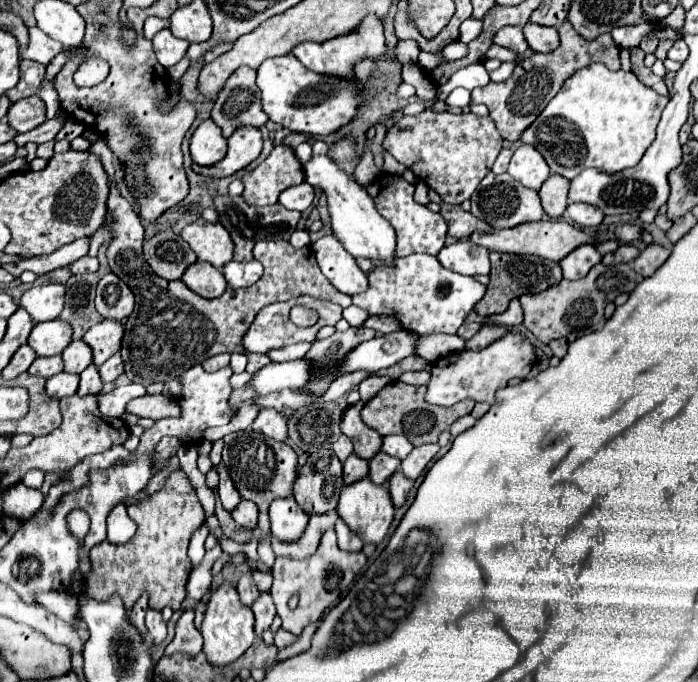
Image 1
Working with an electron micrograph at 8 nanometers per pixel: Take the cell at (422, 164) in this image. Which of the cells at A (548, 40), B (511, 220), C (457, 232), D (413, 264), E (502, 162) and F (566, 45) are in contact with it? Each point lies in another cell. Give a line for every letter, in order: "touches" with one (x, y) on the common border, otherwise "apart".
A: apart
B: touches (479, 183)
C: touches (451, 203)
D: apart
E: touches (496, 158)
F: touches (495, 126)

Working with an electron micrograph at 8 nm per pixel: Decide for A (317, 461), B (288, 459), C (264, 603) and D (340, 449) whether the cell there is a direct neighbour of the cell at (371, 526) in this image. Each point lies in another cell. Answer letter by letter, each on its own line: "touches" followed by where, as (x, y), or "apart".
A: touches (338, 496)
B: apart
C: apart
D: apart

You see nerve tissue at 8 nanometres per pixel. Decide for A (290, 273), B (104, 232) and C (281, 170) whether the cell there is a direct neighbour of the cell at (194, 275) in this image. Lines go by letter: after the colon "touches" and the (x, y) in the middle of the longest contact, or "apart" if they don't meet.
A: touches (199, 294)
B: apart
C: apart

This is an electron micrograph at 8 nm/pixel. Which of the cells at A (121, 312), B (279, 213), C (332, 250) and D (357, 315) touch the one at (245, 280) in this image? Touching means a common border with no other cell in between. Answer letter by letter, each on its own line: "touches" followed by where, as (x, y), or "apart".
A: apart
B: touches (243, 261)
C: apart
D: apart

